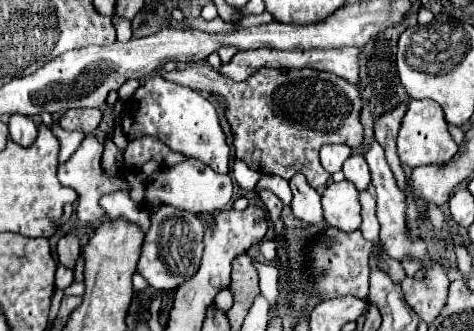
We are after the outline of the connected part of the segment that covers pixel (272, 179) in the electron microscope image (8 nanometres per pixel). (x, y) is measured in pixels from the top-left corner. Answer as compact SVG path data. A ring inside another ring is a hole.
M263 173L263 175L259 177L255 189L257 189L257 191L261 191L261 189L269 189L269 191L275 193L285 205L289 205L289 201L291 201L289 183L287 183L283 177L277 177L277 175L265 175L265 173Z

